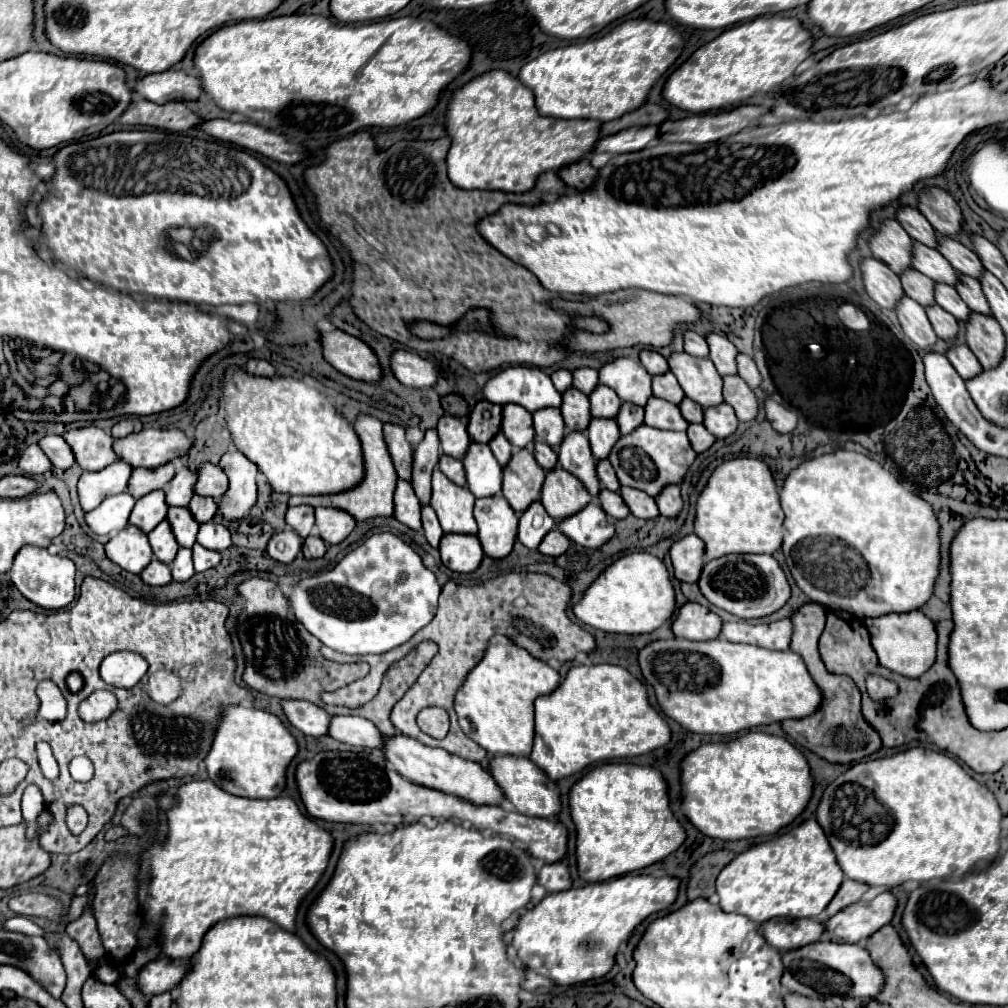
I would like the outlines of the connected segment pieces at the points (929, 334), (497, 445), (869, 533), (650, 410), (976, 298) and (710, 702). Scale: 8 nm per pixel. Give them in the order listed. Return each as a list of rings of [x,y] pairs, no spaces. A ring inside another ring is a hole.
[[[903,295],[903,301],[899,301],[899,305],[895,305],[893,311],[899,319],[901,329],[917,347],[927,349],[937,341],[937,335],[929,323],[927,315],[923,313],[923,307],[917,301]]]
[[[501,431],[491,439],[489,447],[491,447],[491,451],[493,451],[495,459],[499,461],[499,465],[501,465],[501,467],[503,467],[503,465],[507,465],[509,457],[511,457],[511,453],[513,453],[513,447],[509,445],[509,441],[503,437],[503,433],[501,433]]]
[[[839,449],[835,453],[825,453],[813,459],[803,461],[799,467],[795,467],[783,481],[781,487],[781,507],[785,511],[785,539],[783,539],[783,555],[787,561],[787,567],[797,583],[797,587],[815,603],[823,605],[825,609],[835,609],[835,611],[849,611],[855,617],[879,617],[885,613],[903,613],[911,609],[919,609],[931,595],[933,595],[933,585],[935,577],[939,571],[939,523],[937,517],[927,501],[923,501],[919,495],[907,491],[887,469],[883,469],[877,461],[869,459],[867,455],[855,453],[855,451],[845,451]]]
[[[651,397],[645,405],[645,423],[655,429],[669,429],[669,431],[685,431],[687,421],[681,417],[681,411],[677,405],[671,405],[669,401],[663,401],[659,397]]]
[[[959,273],[959,285],[955,285],[959,297],[967,303],[969,309],[979,311],[979,313],[989,313],[989,305],[981,293],[981,285],[979,281],[975,281],[973,277],[967,277],[963,273]]]
[[[673,637],[669,641],[651,641],[637,655],[645,681],[653,687],[661,711],[693,733],[731,735],[757,725],[801,719],[815,713],[821,703],[821,691],[813,683],[803,659],[793,651],[767,651],[757,645],[731,643],[723,637],[711,641],[689,641]]]

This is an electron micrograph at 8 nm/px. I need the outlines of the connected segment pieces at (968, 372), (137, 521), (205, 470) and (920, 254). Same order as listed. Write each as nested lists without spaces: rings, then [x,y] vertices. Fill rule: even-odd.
[[[953,345],[953,349],[947,349],[945,357],[963,379],[971,379],[983,369],[967,345]]]
[[[155,489],[155,491],[143,495],[143,499],[137,499],[137,503],[131,511],[129,523],[137,525],[145,533],[149,533],[167,517],[167,509],[169,507],[165,505],[165,491]]]
[[[201,463],[195,493],[209,495],[209,497],[221,497],[225,491],[227,491],[227,475],[223,473],[223,469],[219,469],[219,465]]]
[[[915,241],[915,253],[911,253],[911,263],[917,271],[931,277],[933,281],[941,281],[947,285],[957,283],[957,271],[949,265],[945,257],[941,257],[935,249]]]

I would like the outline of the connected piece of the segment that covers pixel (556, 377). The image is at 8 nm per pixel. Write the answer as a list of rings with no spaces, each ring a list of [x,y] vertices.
[[[557,369],[557,371],[551,373],[551,381],[553,381],[555,389],[557,389],[559,393],[563,393],[563,391],[567,391],[567,389],[571,387],[571,371],[567,371],[567,369]]]

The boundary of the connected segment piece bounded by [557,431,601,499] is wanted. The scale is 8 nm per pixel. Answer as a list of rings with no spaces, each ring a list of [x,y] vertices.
[[[567,431],[559,449],[557,449],[557,455],[559,455],[561,467],[565,471],[573,473],[575,477],[579,477],[579,481],[583,481],[583,485],[587,487],[591,497],[597,499],[601,485],[595,475],[597,459],[593,457],[593,453],[589,449],[587,433],[585,431],[575,431],[575,433]]]

